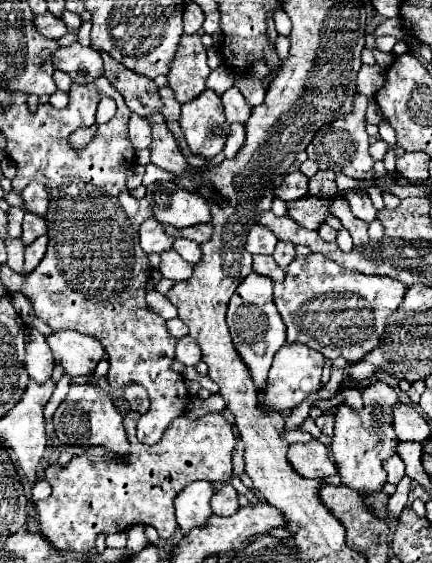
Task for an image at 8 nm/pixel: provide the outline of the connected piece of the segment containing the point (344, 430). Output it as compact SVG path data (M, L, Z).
M377 382L363 390L363 410L355 412L349 406L339 406L335 414L335 434L333 434L333 460L337 464L337 472L341 482L353 490L357 490L363 498L379 492L387 482L383 460L395 454L397 436L393 432L393 408L399 402L395 388L389 384Z

